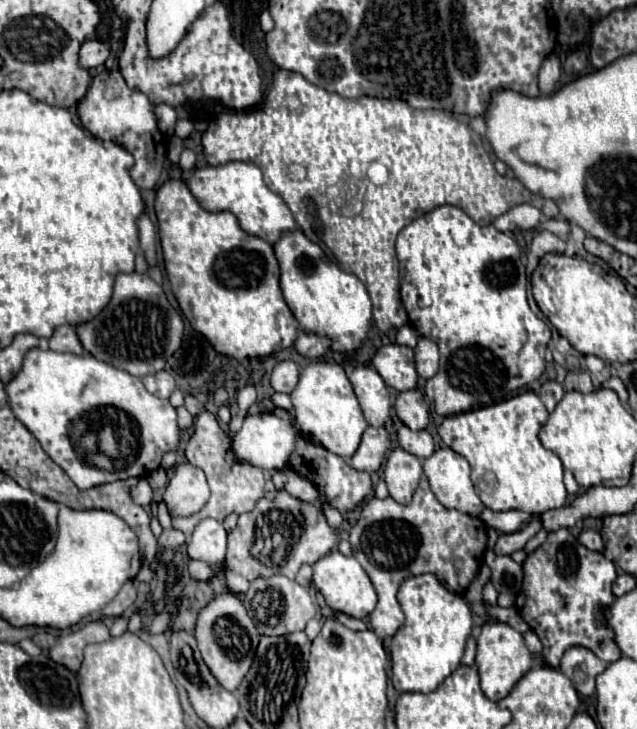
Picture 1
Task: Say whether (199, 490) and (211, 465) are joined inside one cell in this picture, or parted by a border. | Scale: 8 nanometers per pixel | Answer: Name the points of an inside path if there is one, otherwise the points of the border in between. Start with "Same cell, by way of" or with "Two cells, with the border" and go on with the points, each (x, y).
Two cells, with the border (172, 516), (192, 516), (199, 512), (210, 498), (210, 486), (205, 473), (198, 466), (193, 466), (187, 461)

